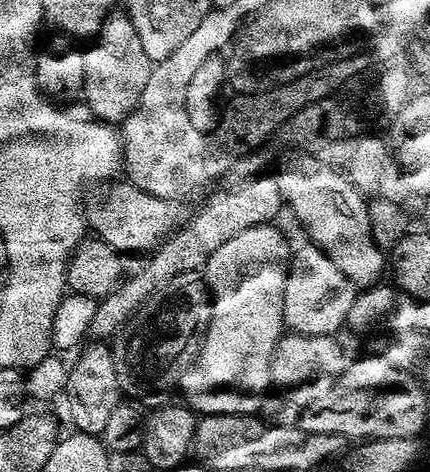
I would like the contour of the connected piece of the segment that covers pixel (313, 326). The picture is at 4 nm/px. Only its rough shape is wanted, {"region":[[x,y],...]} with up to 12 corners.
{"region":[[316,244],[292,251],[283,323],[335,336],[355,285]]}

